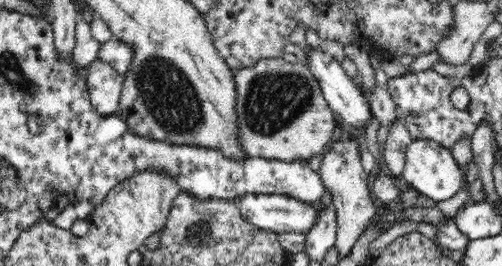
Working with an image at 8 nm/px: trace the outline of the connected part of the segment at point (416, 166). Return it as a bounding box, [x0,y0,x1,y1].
[402,140,464,204]

